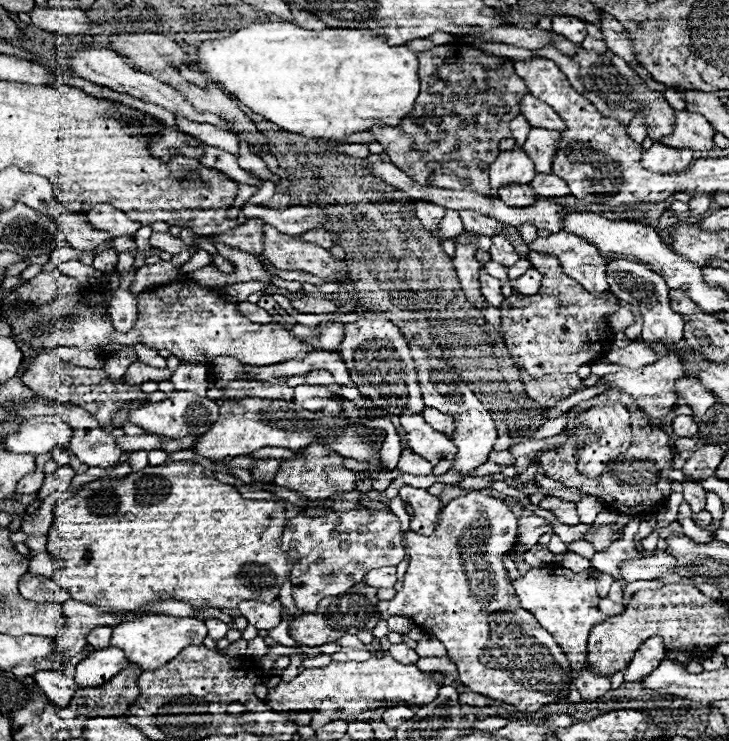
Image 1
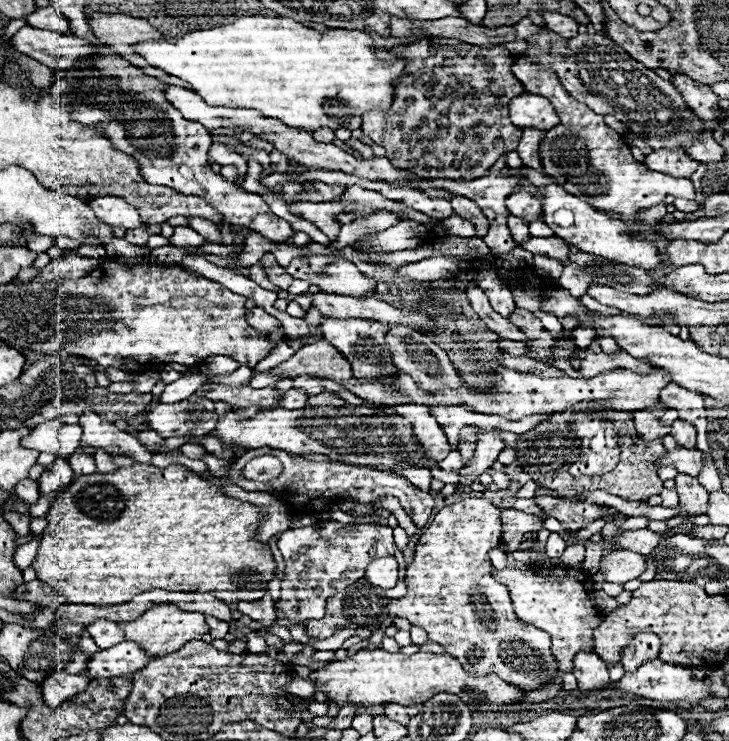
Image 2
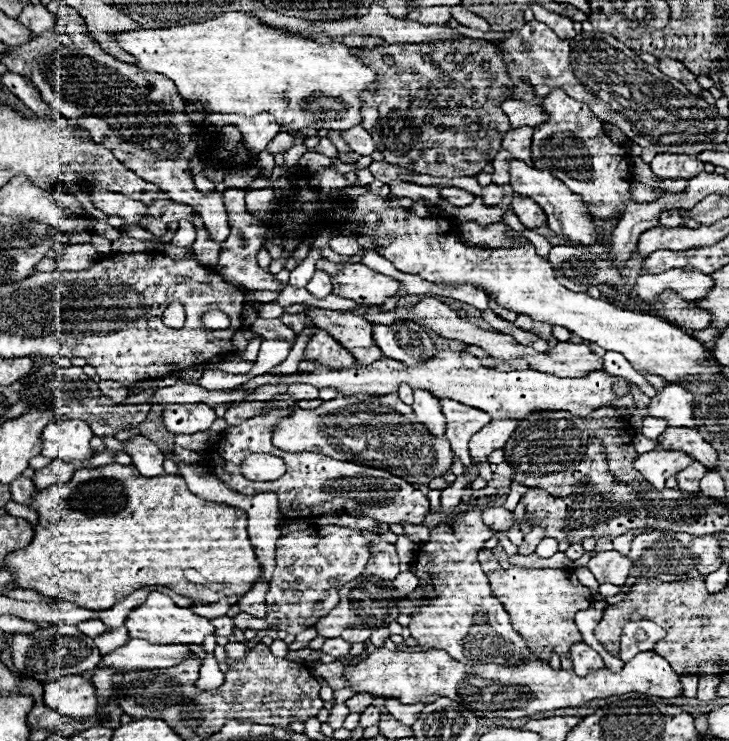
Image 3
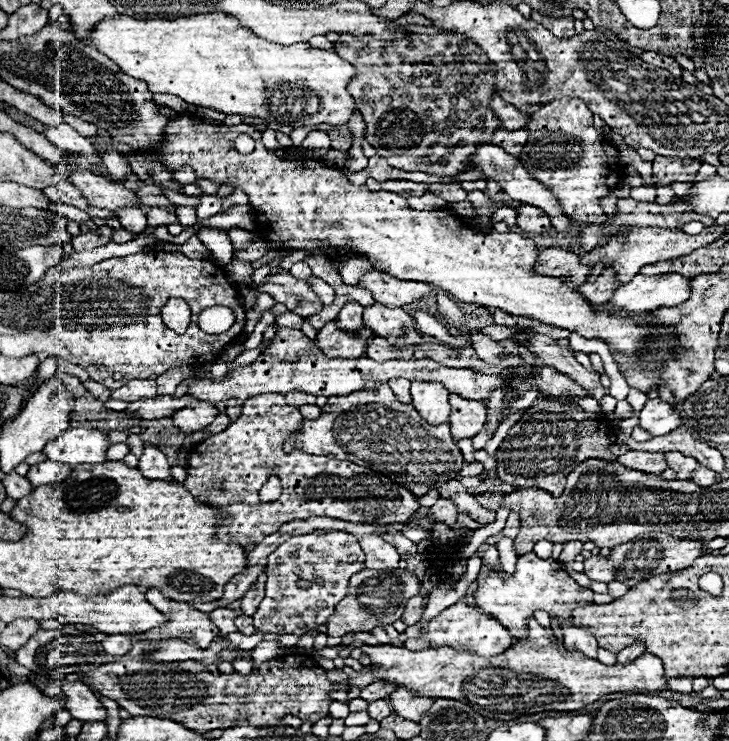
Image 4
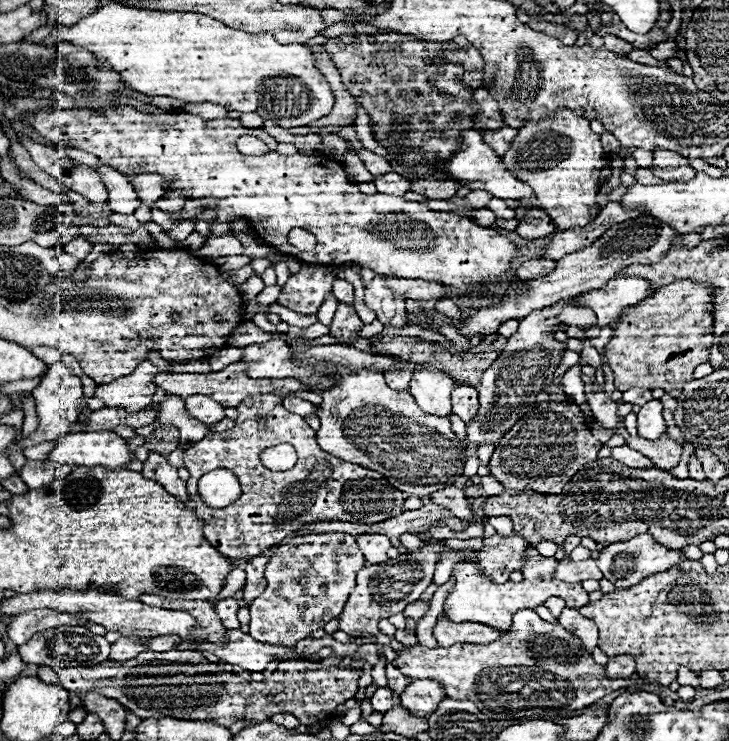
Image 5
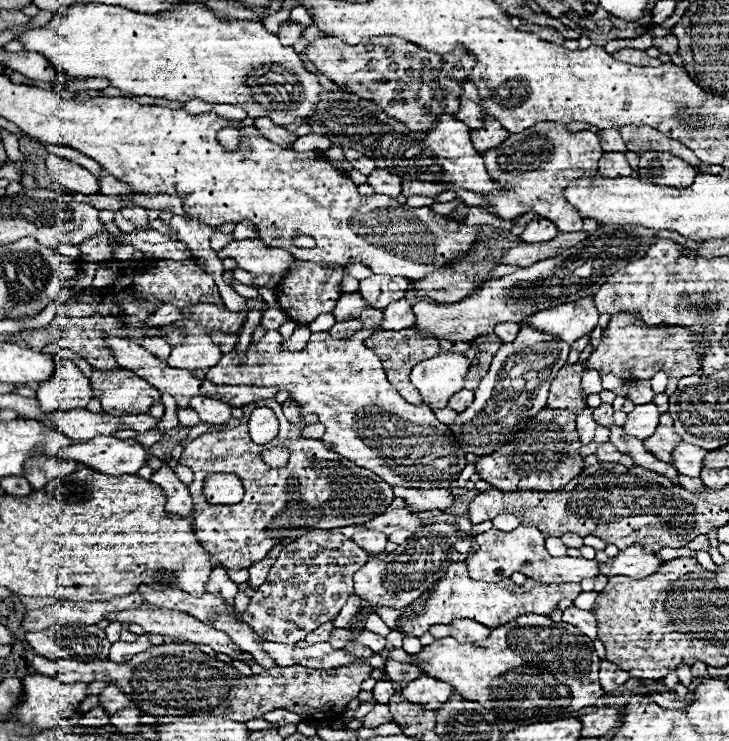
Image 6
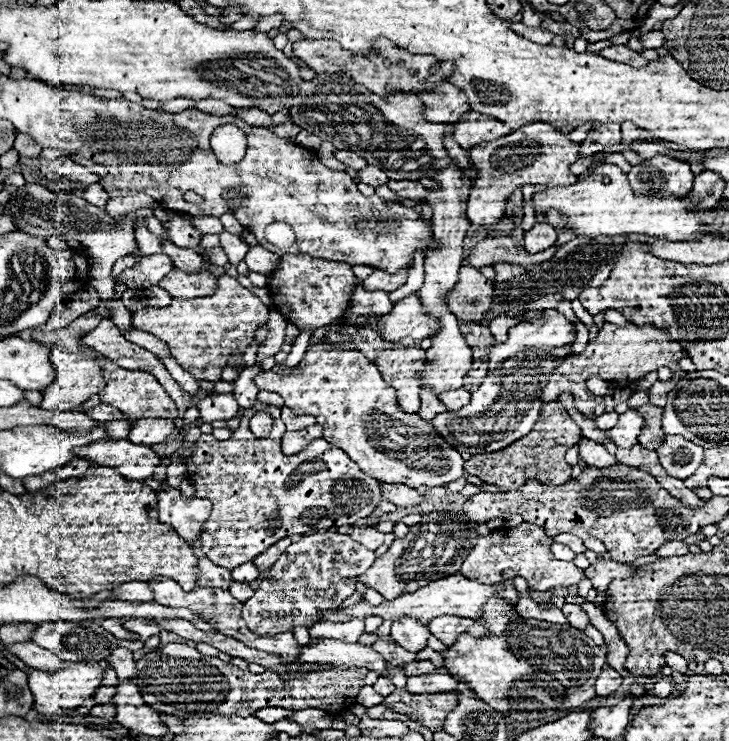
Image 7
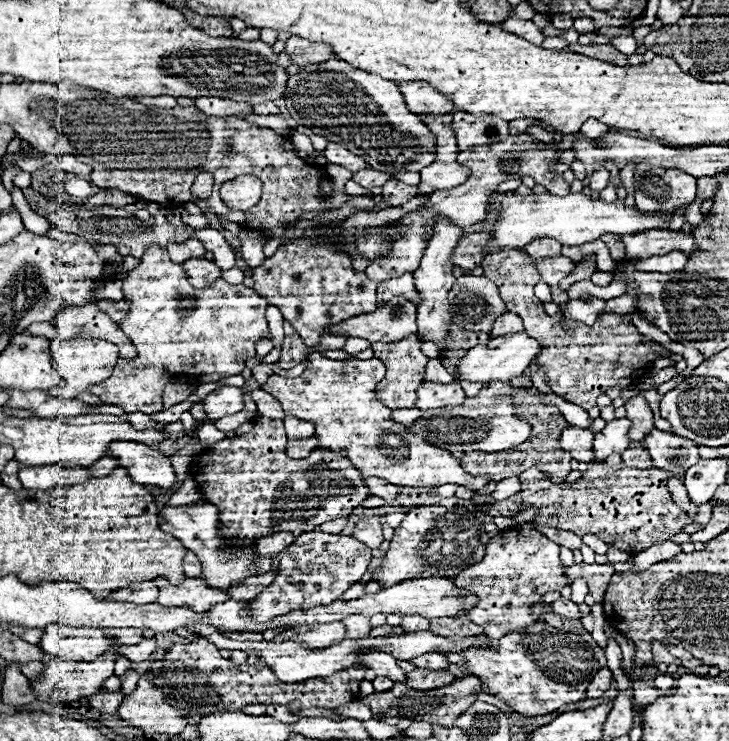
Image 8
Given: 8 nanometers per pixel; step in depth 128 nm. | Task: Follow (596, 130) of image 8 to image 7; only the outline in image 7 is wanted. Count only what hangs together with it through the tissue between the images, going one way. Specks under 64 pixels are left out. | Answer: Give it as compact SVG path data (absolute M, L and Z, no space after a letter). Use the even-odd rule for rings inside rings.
M530 122L500 140L474 146L472 152L492 154L492 160L476 166L478 178L468 198L468 218L476 226L500 222L504 218L506 202L512 196L512 192L520 190L526 184L532 186L544 184L548 188L554 188L554 186L568 186L578 180L578 176L570 172L570 166L580 158L580 142L572 142L568 134L562 134L544 122ZM512 156L524 156L524 158L512 158Z

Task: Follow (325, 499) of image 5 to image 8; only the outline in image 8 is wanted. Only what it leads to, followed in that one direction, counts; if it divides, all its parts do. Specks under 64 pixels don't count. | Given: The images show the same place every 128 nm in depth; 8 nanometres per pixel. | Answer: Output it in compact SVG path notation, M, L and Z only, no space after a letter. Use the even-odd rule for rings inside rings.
M258 414L252 422L252 432L236 438L224 438L208 446L192 466L192 476L202 490L202 498L206 502L212 502L220 512L220 532L224 532L228 548L244 548L244 544L256 544L260 536L268 536L272 532L292 532L298 536L322 526L324 522L348 518L352 516L352 510L370 496L368 488L364 488L364 476L348 458L336 456L336 452L328 448L316 448L308 458L302 460L288 458L284 452L288 438L284 434L282 420Z

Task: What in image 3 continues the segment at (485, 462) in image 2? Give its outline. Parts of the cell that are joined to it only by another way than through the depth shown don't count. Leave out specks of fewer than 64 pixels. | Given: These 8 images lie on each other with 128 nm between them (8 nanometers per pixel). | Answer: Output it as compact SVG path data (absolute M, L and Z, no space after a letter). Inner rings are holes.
M492 420L488 426L484 426L480 432L476 432L470 438L468 450L472 464L486 462L486 458L494 452L504 448L504 444L510 440L512 432L516 430L516 420ZM466 474L456 478L456 482L452 482L448 488L442 490L442 506L446 510L454 510L462 502L462 494L470 484L472 484L472 480L466 478Z

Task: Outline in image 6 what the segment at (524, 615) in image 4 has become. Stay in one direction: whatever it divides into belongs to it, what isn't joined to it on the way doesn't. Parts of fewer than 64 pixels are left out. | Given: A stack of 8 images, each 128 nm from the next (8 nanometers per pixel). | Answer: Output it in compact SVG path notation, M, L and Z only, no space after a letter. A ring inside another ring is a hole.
M454 562L450 566L450 574L440 580L440 584L434 588L432 596L428 598L426 606L428 610L418 616L418 618L410 618L406 616L402 620L402 632L412 634L412 636L422 636L428 632L428 628L436 626L436 624L450 624L454 620L462 620L462 618L470 618L476 620L488 628L498 628L508 624L510 620L514 620L520 614L550 614L556 610L556 604L562 598L568 600L576 600L578 594L582 592L579 583L562 583L562 584L540 584L536 580L526 580L524 586L516 586L510 579L504 579L500 582L480 582L480 580L472 580L468 576L468 568L464 562Z

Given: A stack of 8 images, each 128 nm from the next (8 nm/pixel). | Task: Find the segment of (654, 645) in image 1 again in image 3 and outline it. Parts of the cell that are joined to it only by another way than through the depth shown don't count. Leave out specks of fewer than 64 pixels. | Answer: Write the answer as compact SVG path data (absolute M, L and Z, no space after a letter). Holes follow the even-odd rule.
M640 620L640 622L626 624L622 634L622 646L620 646L622 662L632 660L632 656L640 652L654 650L656 640L662 640L662 638L664 638L664 630L654 622Z

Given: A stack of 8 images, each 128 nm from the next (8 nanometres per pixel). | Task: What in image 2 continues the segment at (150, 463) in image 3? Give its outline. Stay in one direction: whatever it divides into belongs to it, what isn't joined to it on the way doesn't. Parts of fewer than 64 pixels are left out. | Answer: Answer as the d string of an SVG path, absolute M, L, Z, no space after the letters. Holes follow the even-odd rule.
M84 412L80 414L78 424L82 426L82 442L80 448L86 450L88 454L94 454L96 448L102 448L108 454L120 454L120 456L130 456L136 462L150 464L152 454L144 450L144 446L128 432L118 430L110 422L102 422L98 414L94 412Z

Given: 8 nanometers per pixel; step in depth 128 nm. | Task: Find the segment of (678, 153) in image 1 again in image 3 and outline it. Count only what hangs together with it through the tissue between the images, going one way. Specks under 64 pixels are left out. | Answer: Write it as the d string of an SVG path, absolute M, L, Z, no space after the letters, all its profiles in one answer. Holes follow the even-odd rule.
M656 154L650 162L650 168L658 178L670 180L690 180L704 172L704 164L696 156L688 154Z

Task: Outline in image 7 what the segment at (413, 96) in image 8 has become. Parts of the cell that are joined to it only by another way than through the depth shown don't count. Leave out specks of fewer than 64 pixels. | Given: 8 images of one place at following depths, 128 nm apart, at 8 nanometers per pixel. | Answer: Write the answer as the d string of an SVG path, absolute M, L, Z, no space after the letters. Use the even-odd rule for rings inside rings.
M440 84L434 88L434 92L418 94L418 98L426 104L424 118L432 122L456 122L462 120L464 114L470 112L468 98L460 88L454 84Z

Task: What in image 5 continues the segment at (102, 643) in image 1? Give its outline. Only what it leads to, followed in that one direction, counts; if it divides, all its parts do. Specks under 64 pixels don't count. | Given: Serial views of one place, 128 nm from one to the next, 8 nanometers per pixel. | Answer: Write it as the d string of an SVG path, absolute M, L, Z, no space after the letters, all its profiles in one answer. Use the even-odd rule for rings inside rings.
M118 638L114 644L112 644L112 650L110 650L110 660L130 660L134 656L138 656L140 652L144 652L146 646L142 646L138 642L138 638Z

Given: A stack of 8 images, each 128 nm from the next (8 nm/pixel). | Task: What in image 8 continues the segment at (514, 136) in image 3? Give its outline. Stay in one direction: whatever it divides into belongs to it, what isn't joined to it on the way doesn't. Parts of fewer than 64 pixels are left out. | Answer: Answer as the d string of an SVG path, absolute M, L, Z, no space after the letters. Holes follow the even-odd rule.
M454 112L452 128L460 150L468 150L470 146L480 146L480 144L494 144L510 134L508 122L500 120L494 114L472 116L468 112Z

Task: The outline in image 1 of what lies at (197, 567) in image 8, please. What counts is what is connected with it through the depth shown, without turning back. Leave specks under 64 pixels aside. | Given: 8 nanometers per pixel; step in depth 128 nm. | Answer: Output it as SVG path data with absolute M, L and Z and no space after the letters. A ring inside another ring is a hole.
M208 618L208 620L204 620L204 624L208 626L208 636L210 636L214 642L226 638L226 634L228 634L228 630L230 630L228 624L224 624L224 622L216 620L216 618Z

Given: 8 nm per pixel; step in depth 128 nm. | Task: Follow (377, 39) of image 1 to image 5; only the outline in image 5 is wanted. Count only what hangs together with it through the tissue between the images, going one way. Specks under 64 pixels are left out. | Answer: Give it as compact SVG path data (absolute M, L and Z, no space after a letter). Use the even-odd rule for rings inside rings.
M104 2L96 12L84 16L74 26L58 26L42 42L56 44L68 40L106 60L122 74L128 88L146 96L170 96L182 102L212 102L236 112L258 112L264 120L274 120L280 128L308 126L328 116L334 108L334 96L324 74L314 66L316 58L304 44L278 44L272 34L248 34L234 30L220 20L198 12L158 12Z

